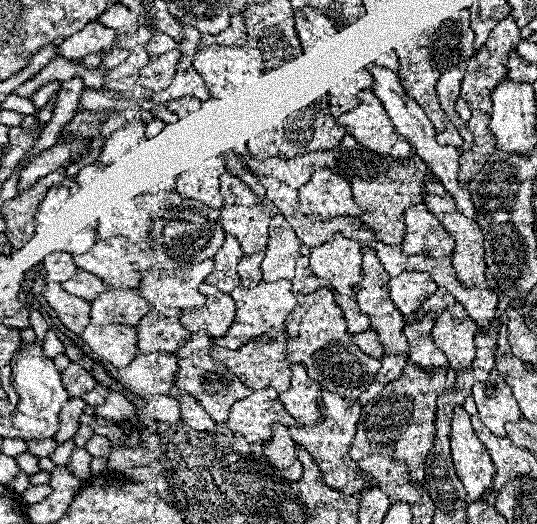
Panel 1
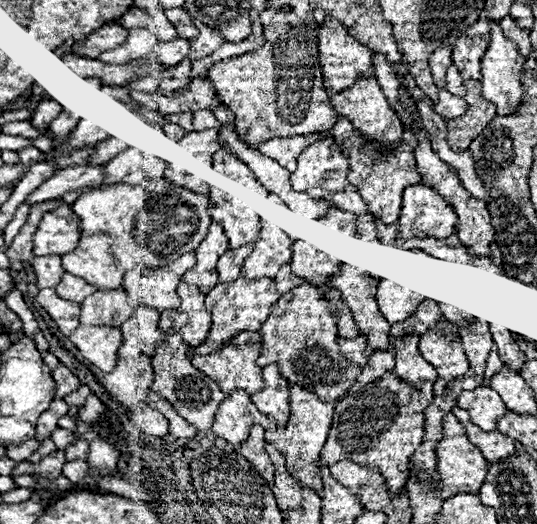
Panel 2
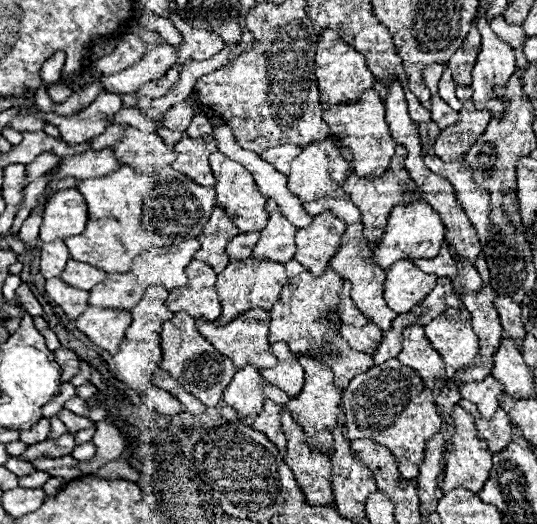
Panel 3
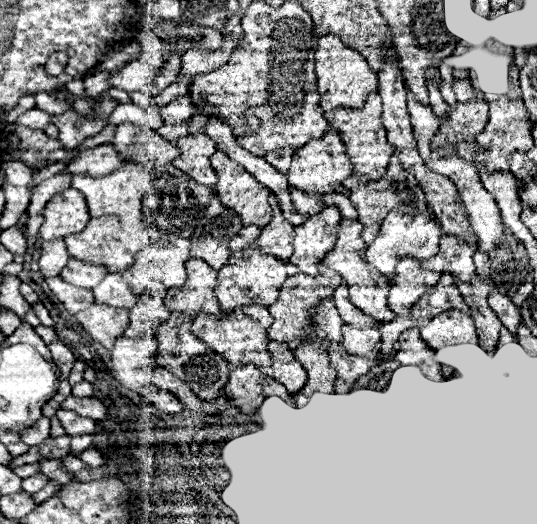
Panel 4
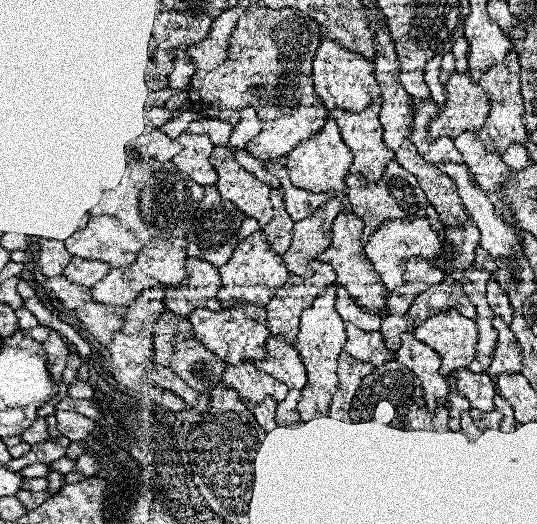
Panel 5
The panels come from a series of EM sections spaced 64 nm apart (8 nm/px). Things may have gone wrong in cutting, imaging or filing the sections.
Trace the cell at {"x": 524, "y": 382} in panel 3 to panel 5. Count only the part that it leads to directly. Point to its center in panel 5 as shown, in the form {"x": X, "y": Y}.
{"x": 508, "y": 360}

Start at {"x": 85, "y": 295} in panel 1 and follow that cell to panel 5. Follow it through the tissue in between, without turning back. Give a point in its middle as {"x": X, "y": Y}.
{"x": 85, "y": 273}

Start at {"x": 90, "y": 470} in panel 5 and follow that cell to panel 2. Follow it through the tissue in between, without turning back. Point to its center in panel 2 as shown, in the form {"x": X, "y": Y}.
{"x": 76, "y": 471}

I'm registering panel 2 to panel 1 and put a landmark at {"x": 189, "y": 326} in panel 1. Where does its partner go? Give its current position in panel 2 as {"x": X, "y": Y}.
{"x": 167, "y": 333}

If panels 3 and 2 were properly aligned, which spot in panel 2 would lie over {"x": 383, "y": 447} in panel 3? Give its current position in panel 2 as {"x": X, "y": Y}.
{"x": 371, "y": 468}

